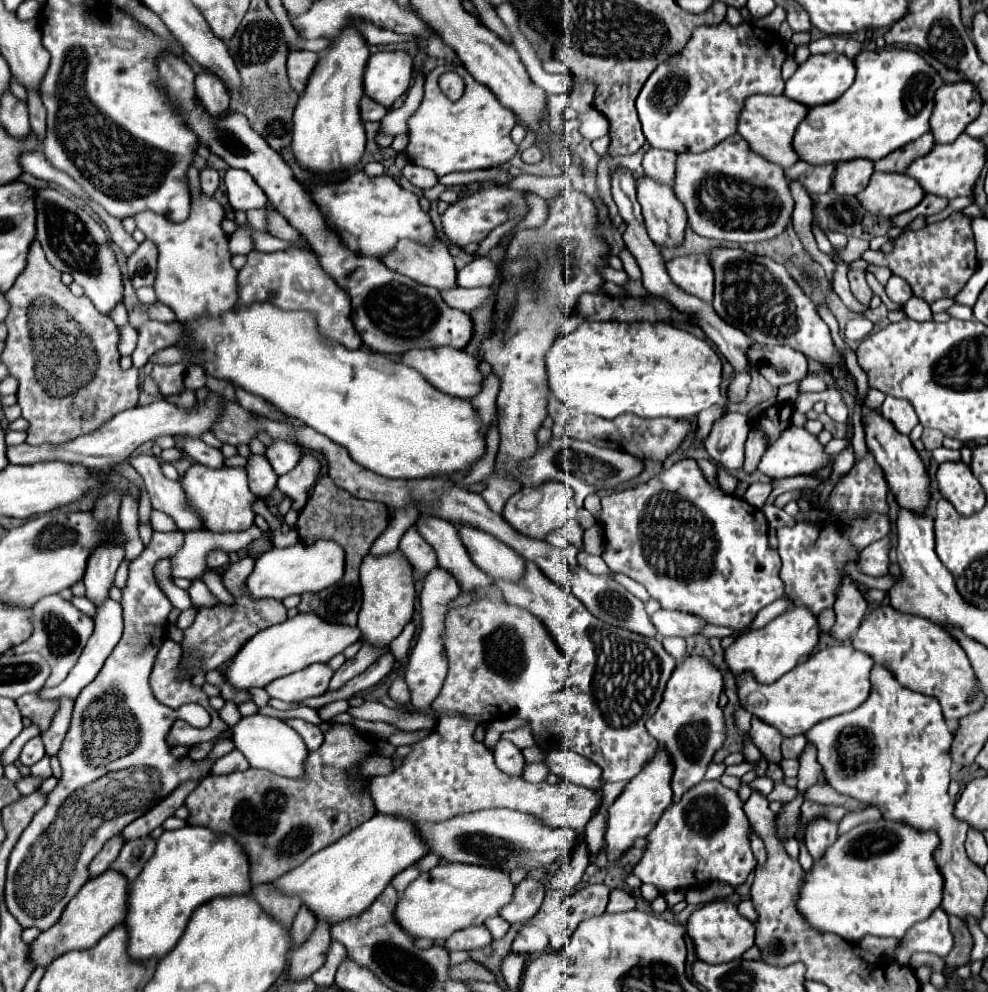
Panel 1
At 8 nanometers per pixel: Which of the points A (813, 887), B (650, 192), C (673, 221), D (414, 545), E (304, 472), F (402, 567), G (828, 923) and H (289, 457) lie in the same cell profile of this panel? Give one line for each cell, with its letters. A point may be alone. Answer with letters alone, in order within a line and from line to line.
A G
B C
D
E
F
H

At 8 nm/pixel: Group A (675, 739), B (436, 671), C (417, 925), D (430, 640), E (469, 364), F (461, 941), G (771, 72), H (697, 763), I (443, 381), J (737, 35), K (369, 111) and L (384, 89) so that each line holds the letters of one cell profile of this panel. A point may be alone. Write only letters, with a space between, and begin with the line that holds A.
A H
B D
C
E I
F
G J
K
L

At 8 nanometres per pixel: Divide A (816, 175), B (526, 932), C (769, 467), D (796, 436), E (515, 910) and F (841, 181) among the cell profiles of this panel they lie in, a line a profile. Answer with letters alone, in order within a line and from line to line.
A
B
C D
E
F

